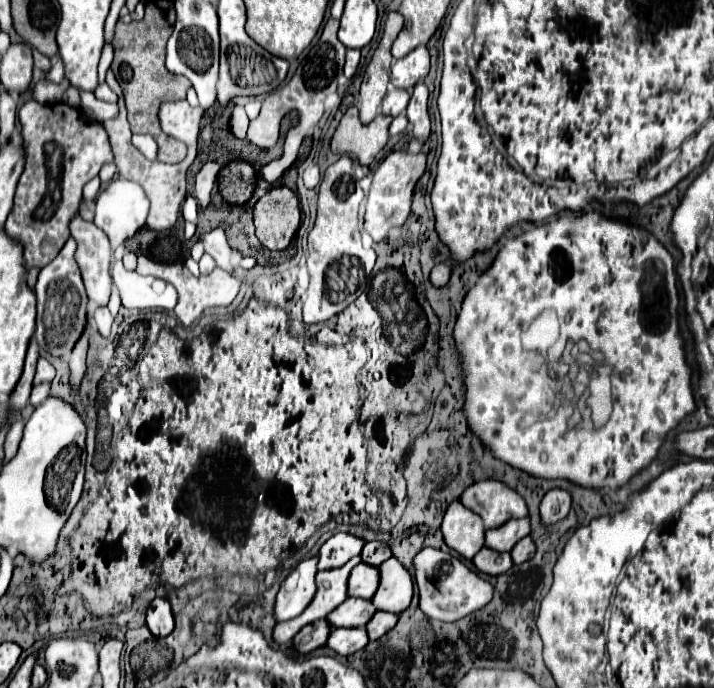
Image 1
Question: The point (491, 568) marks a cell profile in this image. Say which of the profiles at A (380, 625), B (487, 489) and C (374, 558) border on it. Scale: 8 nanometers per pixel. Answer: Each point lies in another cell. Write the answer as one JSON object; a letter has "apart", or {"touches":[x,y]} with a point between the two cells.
{"A":"apart","B":"apart","C":"apart"}

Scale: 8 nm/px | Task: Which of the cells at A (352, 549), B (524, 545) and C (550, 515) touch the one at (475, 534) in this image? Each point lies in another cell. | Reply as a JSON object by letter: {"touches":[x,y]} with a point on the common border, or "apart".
{"A":"apart","B":"apart","C":"apart"}

